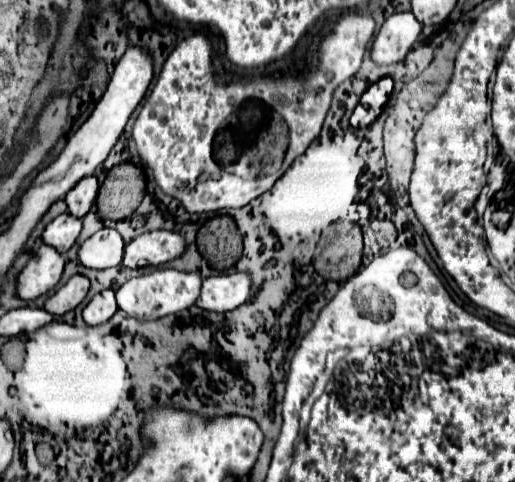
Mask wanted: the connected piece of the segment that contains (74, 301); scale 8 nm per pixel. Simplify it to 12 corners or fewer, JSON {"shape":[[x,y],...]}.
{"shape":[[73,276],[47,302],[55,316],[77,308],[89,292],[85,276]]}

